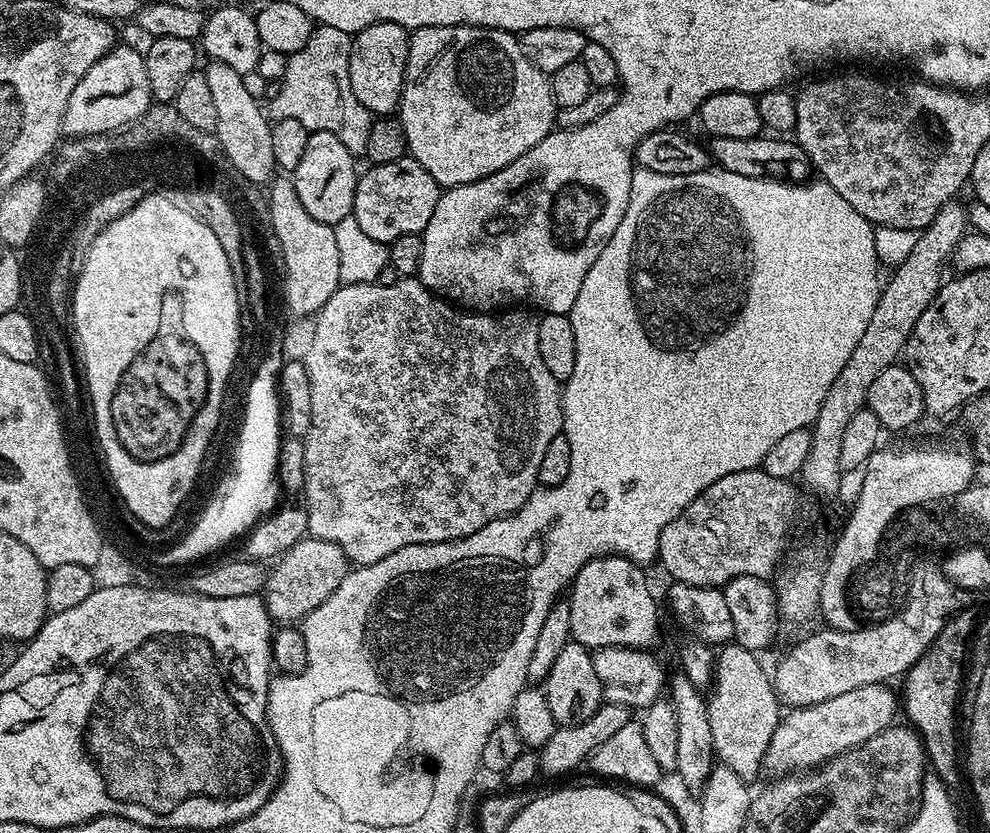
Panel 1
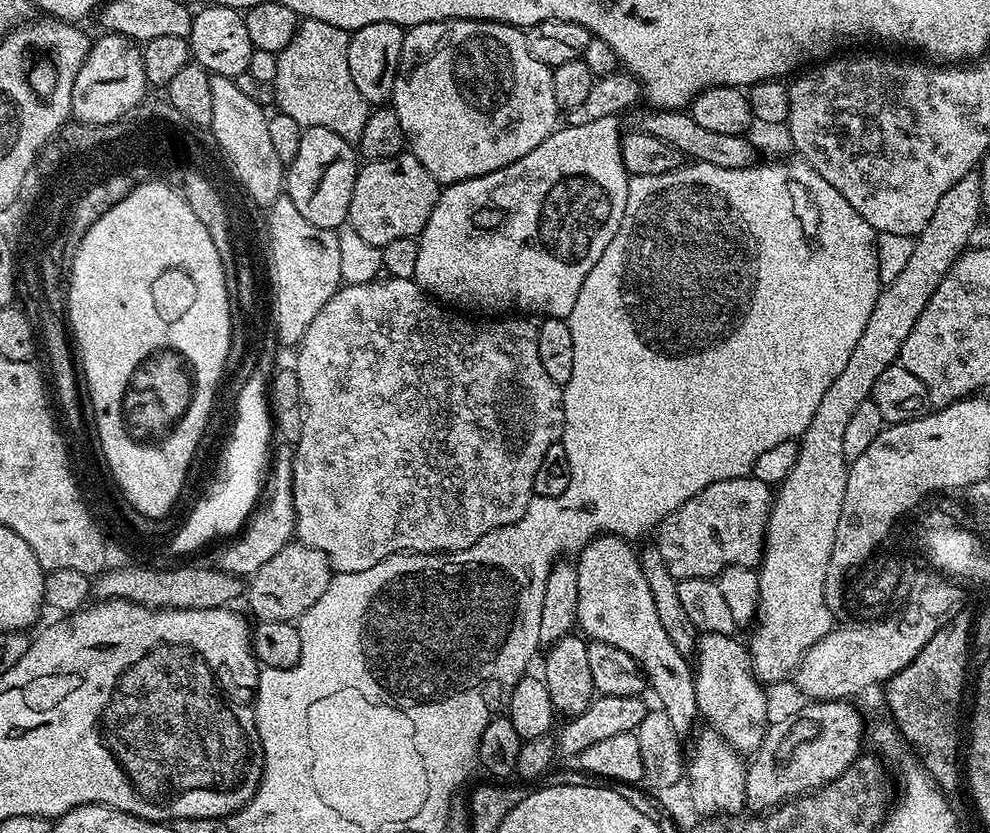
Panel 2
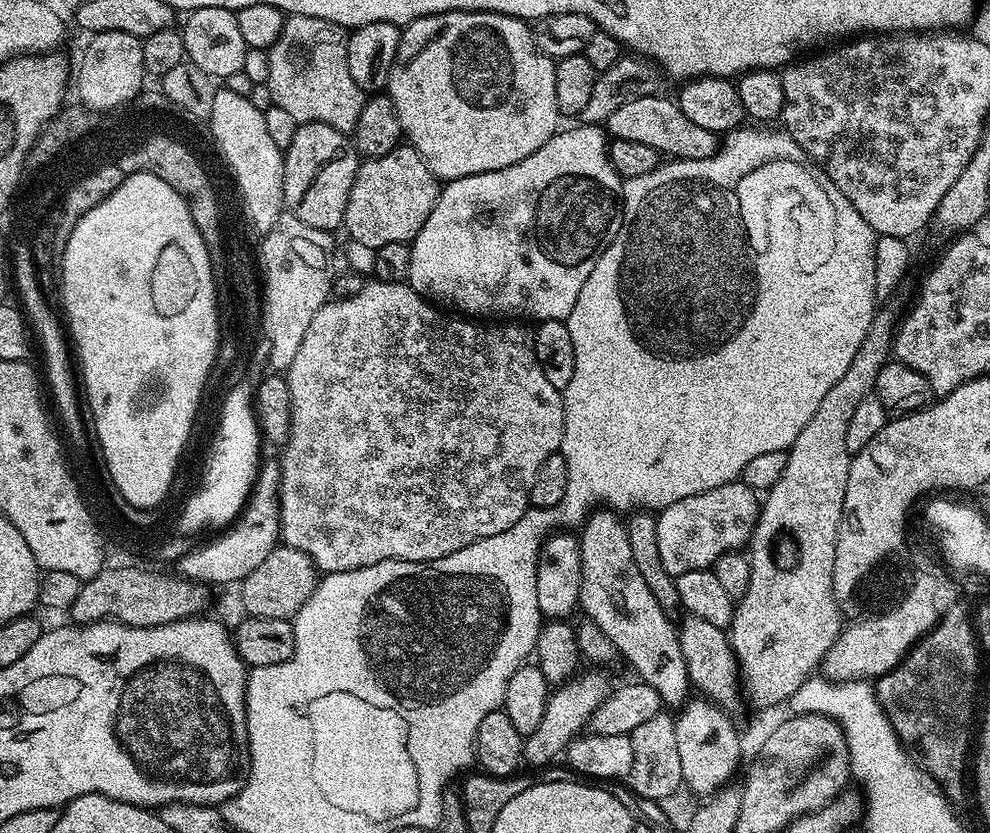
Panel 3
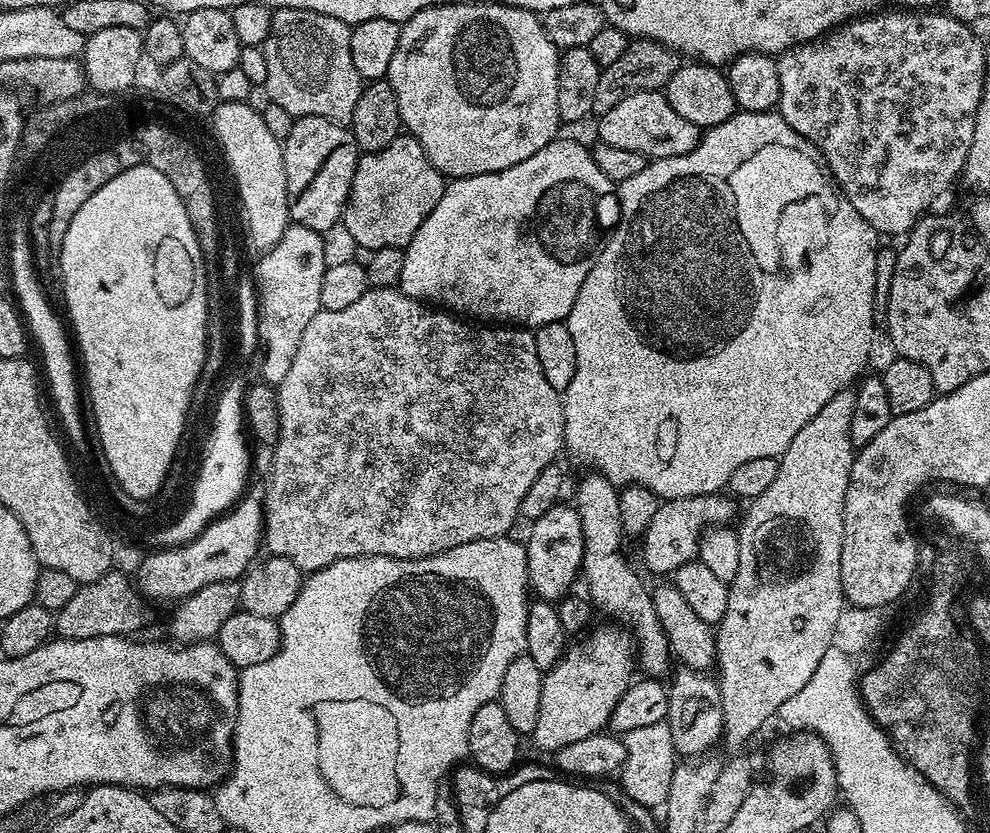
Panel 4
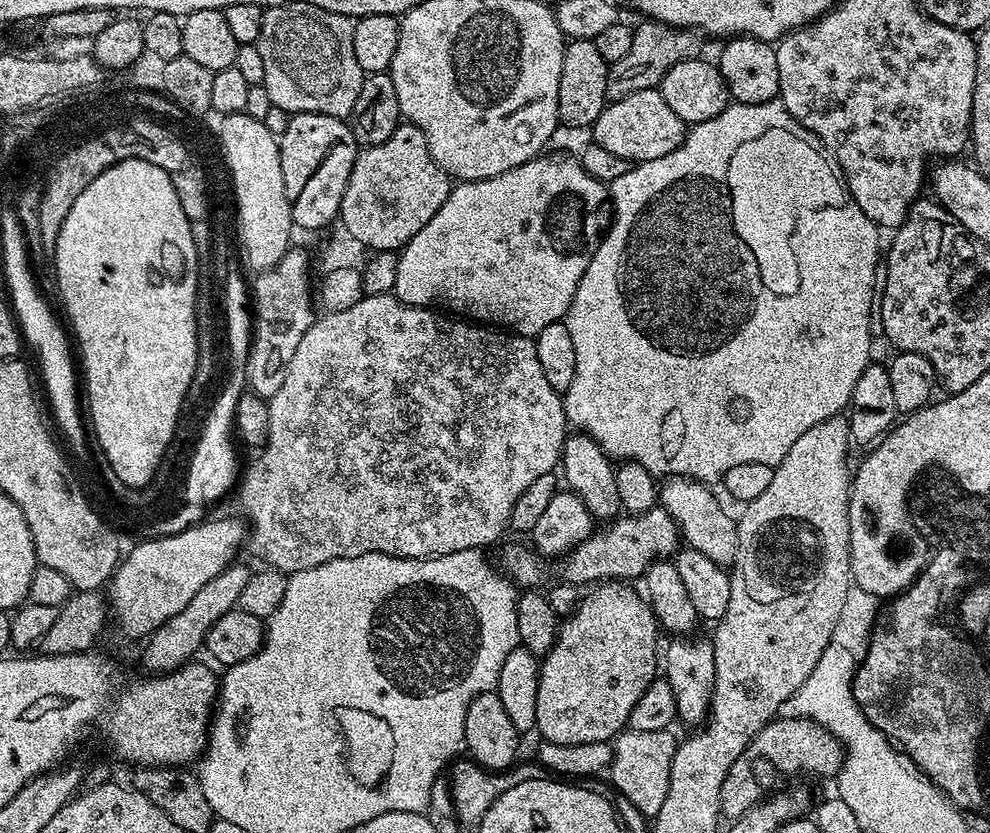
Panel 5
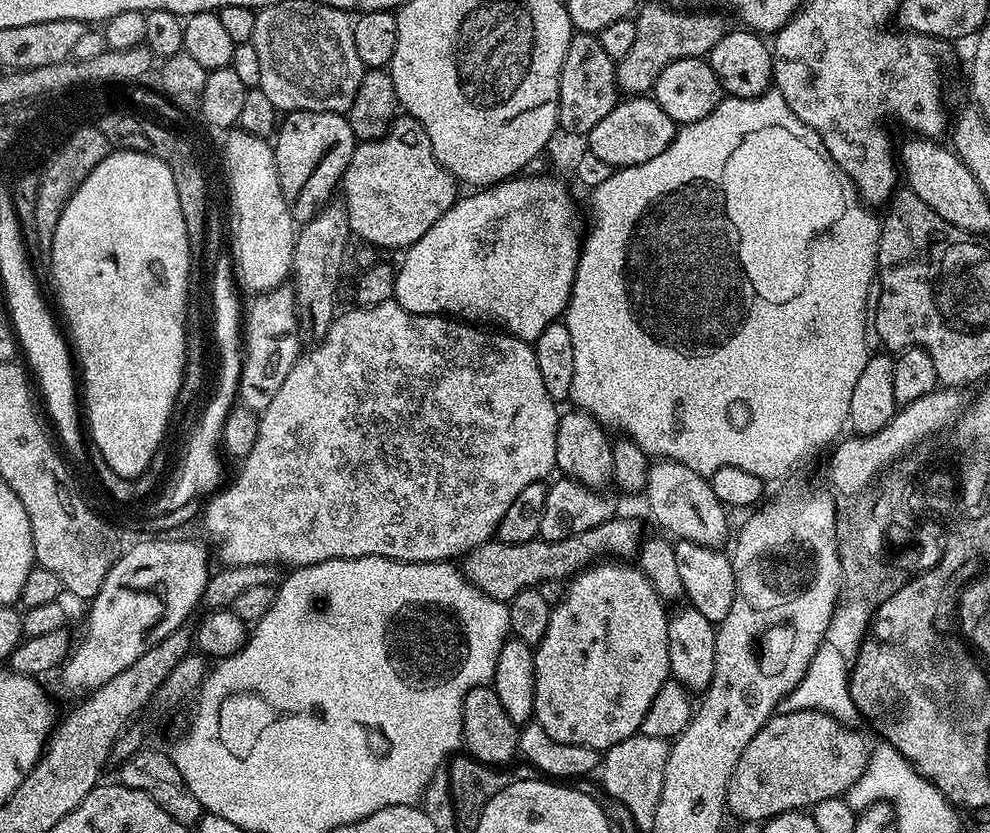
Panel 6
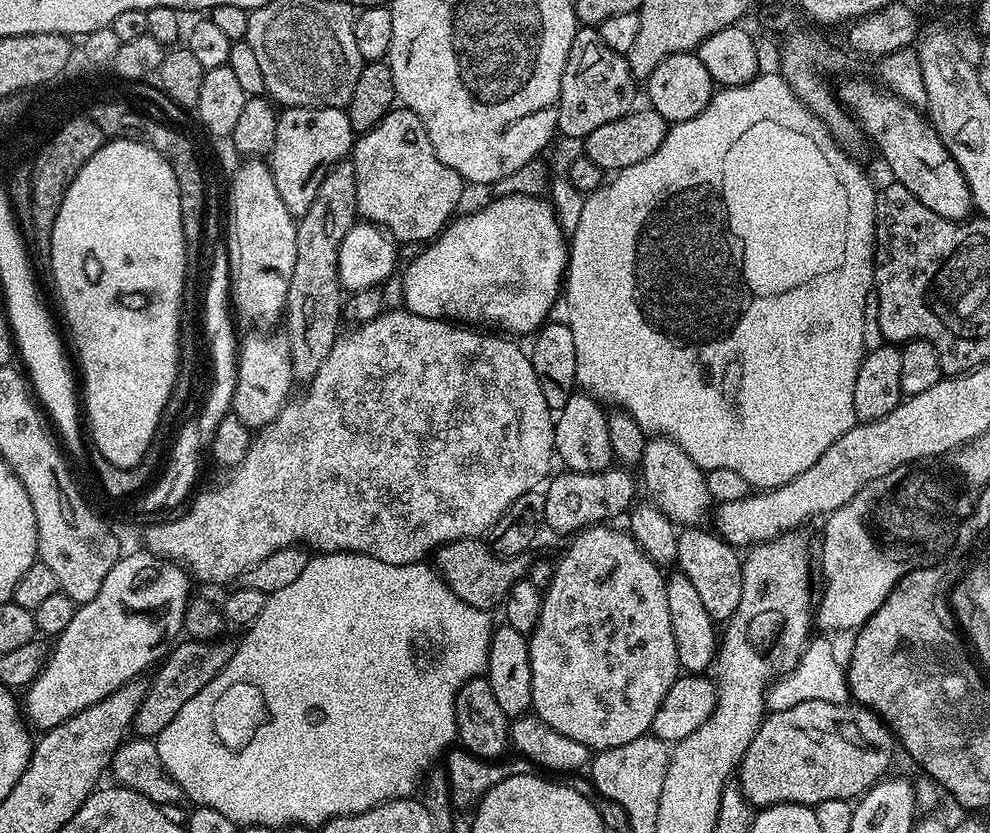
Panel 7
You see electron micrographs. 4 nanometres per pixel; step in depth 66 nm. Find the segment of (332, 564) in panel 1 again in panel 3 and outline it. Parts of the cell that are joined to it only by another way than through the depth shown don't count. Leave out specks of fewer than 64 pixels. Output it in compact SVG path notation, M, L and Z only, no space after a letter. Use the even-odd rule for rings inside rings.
M277 546L254 569L254 574L250 574L243 580L238 591L240 591L240 600L244 603L245 613L248 616L287 620L295 617L296 611L307 602L310 594L314 594L317 583L318 569L316 563L306 553L287 546Z

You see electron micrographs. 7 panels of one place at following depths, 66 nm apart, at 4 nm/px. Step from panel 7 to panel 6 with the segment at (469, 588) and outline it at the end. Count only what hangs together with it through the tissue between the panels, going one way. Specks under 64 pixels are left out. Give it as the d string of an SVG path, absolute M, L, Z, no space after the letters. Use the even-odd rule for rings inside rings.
M620 514L613 520L602 522L584 533L574 534L560 541L537 538L521 544L503 544L501 540L493 538L463 557L462 571L474 587L485 592L490 598L507 602L524 588L537 587L547 580L567 581L576 573L584 571L597 558L635 557L641 539L639 522L627 520Z

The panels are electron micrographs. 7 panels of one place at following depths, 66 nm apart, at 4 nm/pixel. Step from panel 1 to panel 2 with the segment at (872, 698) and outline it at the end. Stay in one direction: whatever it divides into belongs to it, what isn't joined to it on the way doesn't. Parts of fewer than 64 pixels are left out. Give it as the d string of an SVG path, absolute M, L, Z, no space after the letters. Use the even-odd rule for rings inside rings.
M817 700L808 702L805 708L784 716L780 721L769 723L768 732L762 738L762 746L751 753L746 767L746 798L747 807L756 814L763 814L771 809L780 807L785 800L795 800L816 789L826 786L831 780L838 779L846 769L852 767L861 755L860 743L866 740L864 720L855 708L855 703L848 700Z

